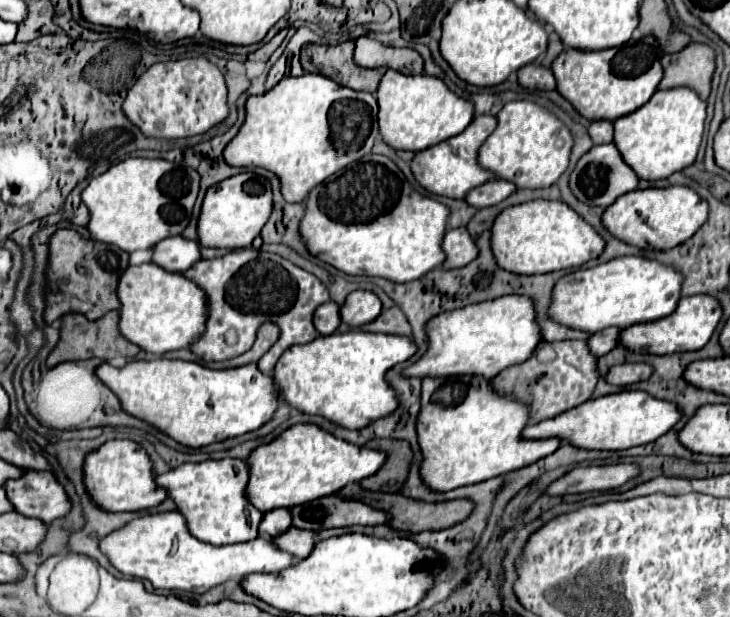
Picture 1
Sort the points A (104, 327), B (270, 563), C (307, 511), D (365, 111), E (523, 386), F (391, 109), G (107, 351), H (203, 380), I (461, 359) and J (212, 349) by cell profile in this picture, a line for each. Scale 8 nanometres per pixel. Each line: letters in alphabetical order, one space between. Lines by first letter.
A G
B
C
D
E
F
H
I
J

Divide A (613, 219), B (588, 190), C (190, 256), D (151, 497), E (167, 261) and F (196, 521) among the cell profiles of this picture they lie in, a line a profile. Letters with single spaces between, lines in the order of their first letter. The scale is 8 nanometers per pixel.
A
B
C E
D
F

